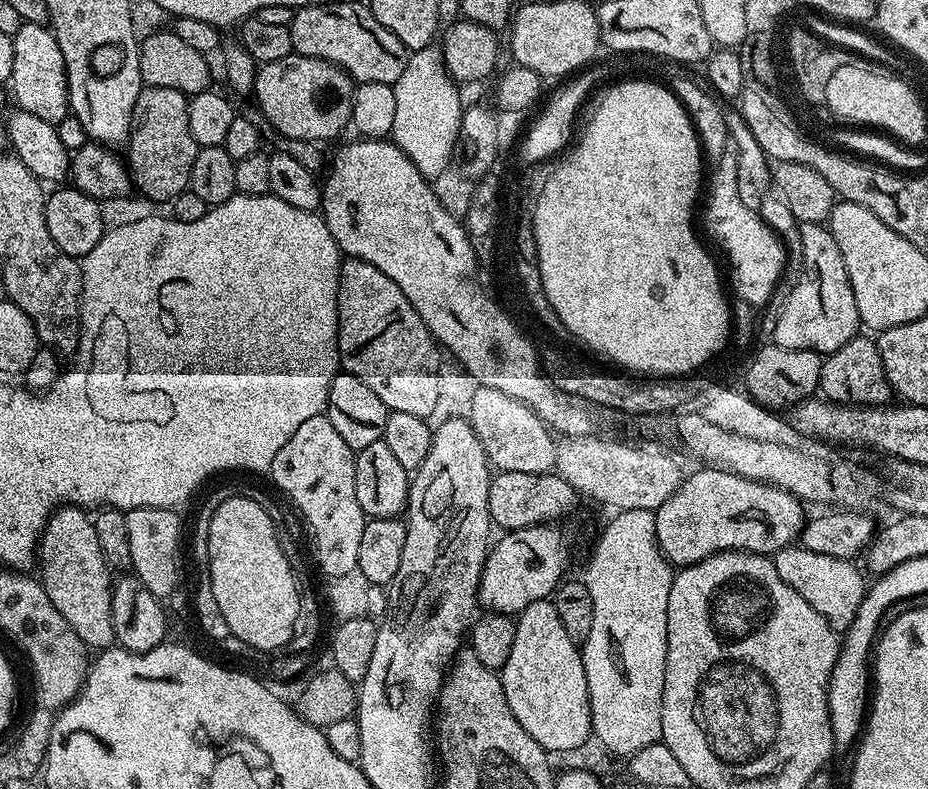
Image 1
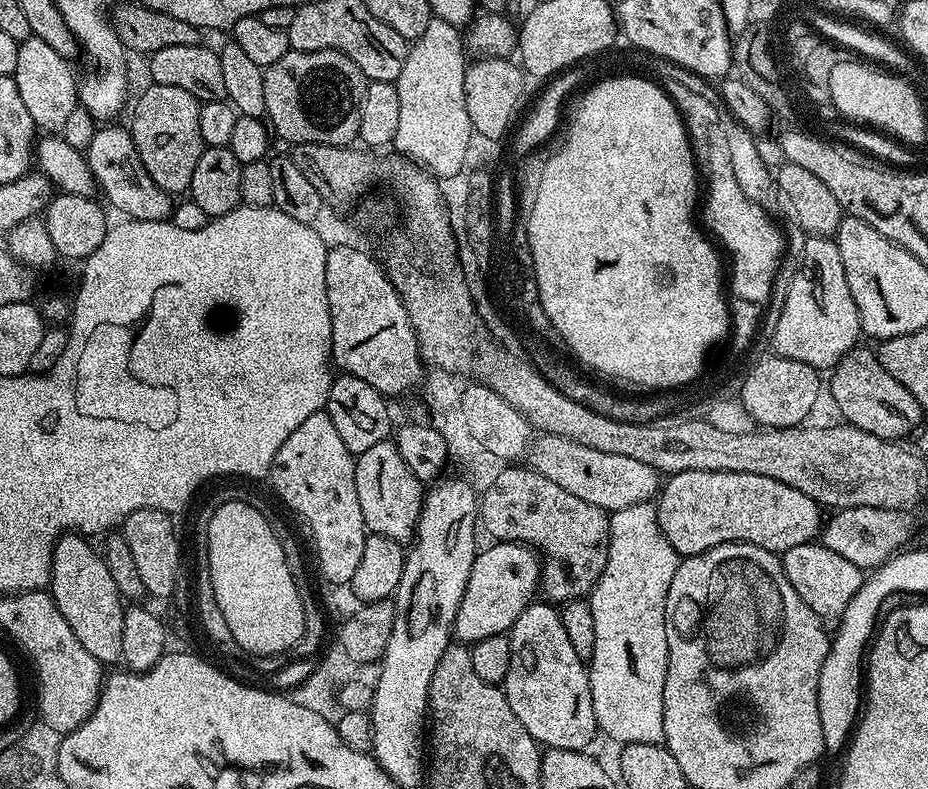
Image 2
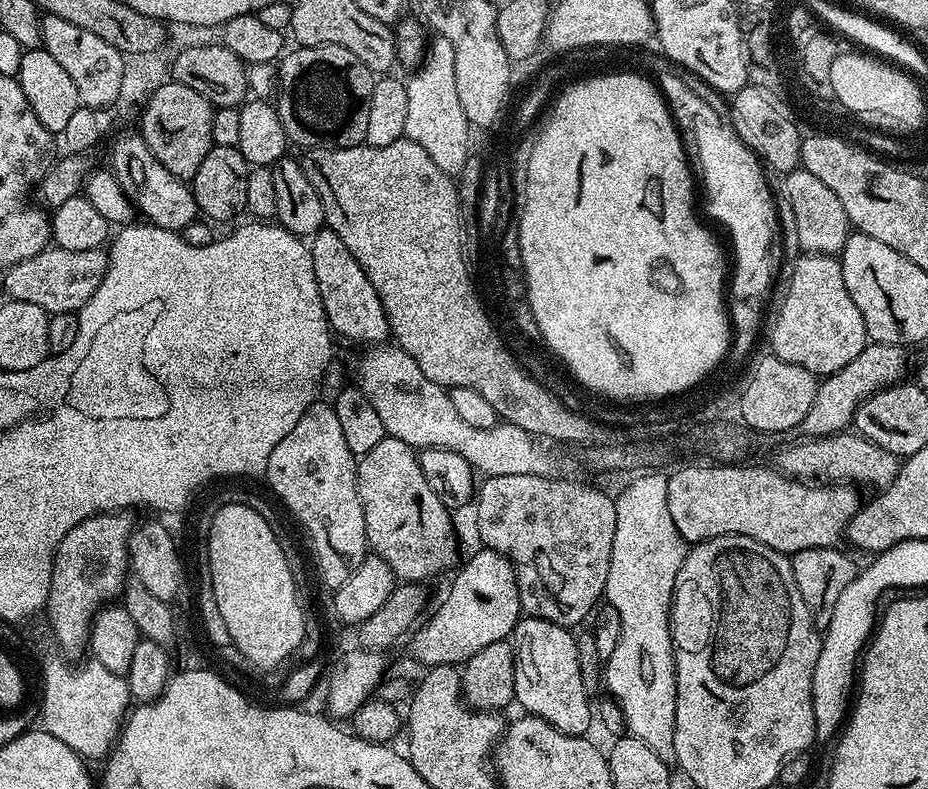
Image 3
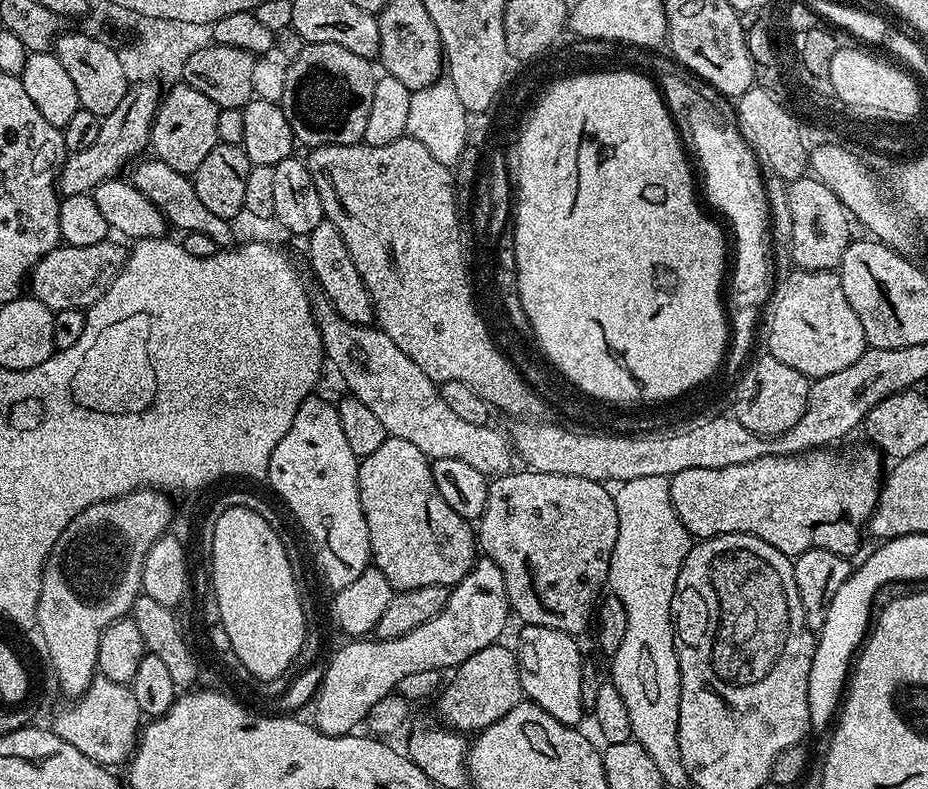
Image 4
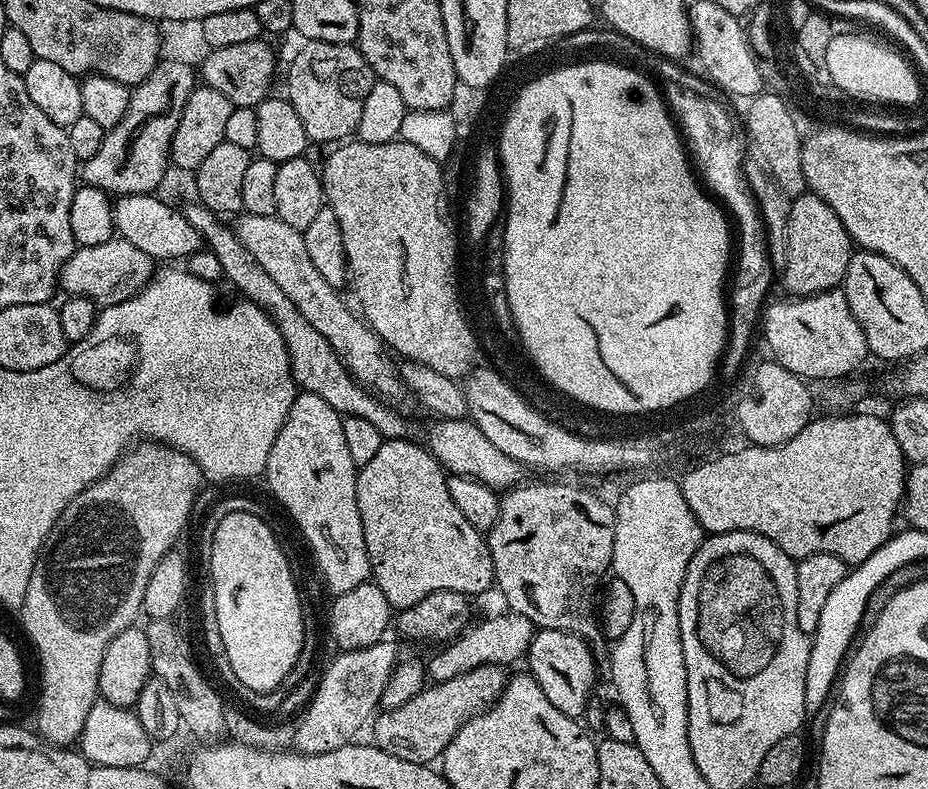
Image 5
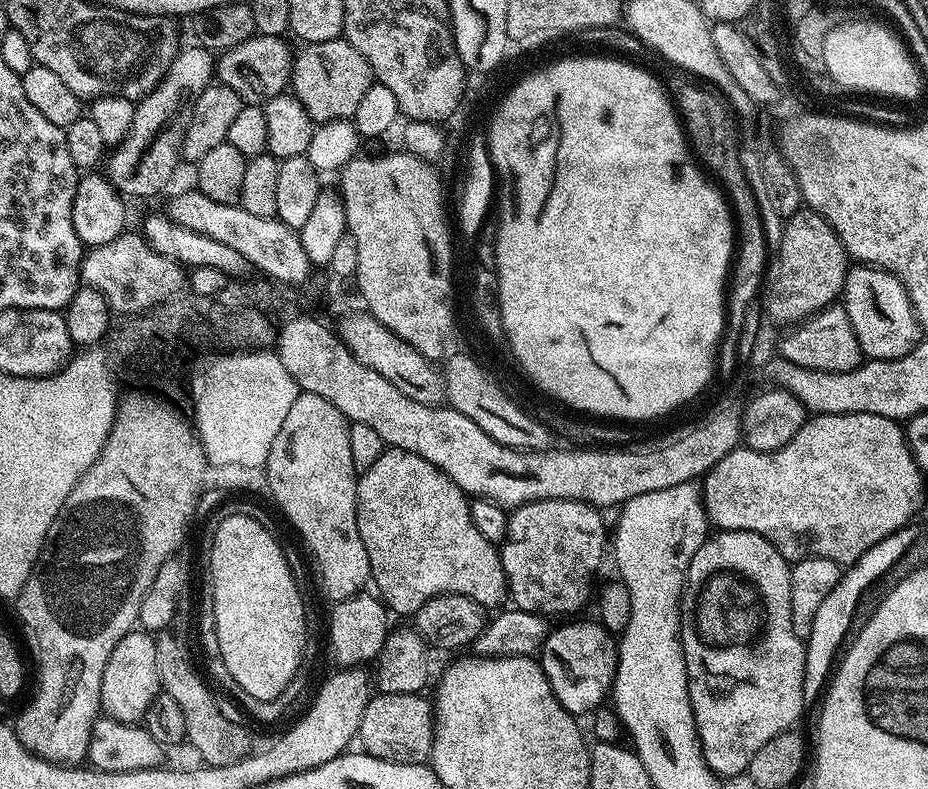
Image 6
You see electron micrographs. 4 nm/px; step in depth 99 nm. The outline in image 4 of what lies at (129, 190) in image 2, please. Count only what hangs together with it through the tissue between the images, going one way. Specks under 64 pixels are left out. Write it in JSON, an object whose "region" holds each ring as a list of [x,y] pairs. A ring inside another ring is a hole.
{"region":[[[140,158],[135,161],[134,167],[131,169],[133,172],[132,176],[130,175],[130,182],[146,198],[150,198],[150,202],[154,202],[154,206],[158,206],[158,210],[171,227],[173,224],[174,227],[180,228],[181,233],[208,234],[210,238],[214,238],[214,242],[218,246],[228,246],[233,243],[233,225],[229,221],[218,218],[218,214],[212,213],[211,210],[206,210],[205,204],[198,199],[198,190],[194,190],[191,179],[185,173],[170,170],[170,166],[166,166],[166,162],[161,160],[144,159]]]}

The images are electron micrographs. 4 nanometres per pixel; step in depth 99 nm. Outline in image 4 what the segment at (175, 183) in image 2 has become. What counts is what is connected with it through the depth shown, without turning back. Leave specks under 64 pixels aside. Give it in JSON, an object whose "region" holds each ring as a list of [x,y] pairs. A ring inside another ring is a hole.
{"region":[[[183,82],[172,84],[173,88],[163,93],[160,97],[160,105],[156,111],[156,117],[152,123],[152,138],[150,148],[155,159],[166,162],[166,166],[170,166],[170,170],[178,170],[185,174],[195,174],[198,166],[202,166],[206,154],[210,154],[210,150],[214,150],[214,146],[220,143],[218,138],[218,114],[220,109],[210,98],[206,98],[206,94],[202,94],[202,90],[194,90],[194,86]]]}

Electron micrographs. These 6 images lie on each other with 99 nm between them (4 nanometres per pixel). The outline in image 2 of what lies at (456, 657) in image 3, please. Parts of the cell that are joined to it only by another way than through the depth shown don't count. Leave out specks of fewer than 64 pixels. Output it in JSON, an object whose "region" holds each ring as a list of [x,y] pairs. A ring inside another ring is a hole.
{"region":[[[507,542],[489,543],[489,548],[481,547],[474,558],[474,566],[470,566],[470,578],[466,582],[466,594],[458,606],[454,636],[461,645],[471,646],[479,640],[485,640],[491,636],[499,636],[511,629],[516,621],[533,603],[535,592],[540,588],[540,569],[542,561],[534,548],[527,544],[510,544]]]}

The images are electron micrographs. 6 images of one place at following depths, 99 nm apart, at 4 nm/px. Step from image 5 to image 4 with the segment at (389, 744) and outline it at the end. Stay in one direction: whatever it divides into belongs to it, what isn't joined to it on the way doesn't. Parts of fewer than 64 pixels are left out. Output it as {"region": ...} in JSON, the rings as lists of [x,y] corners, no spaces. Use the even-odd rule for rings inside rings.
{"region":[[[497,642],[486,646],[486,650],[478,650],[478,654],[470,654],[470,658],[455,669],[453,676],[456,677],[443,685],[438,696],[440,716],[449,729],[461,734],[479,734],[522,703],[524,691],[520,681],[520,661],[513,649],[511,652],[502,645]]]}

